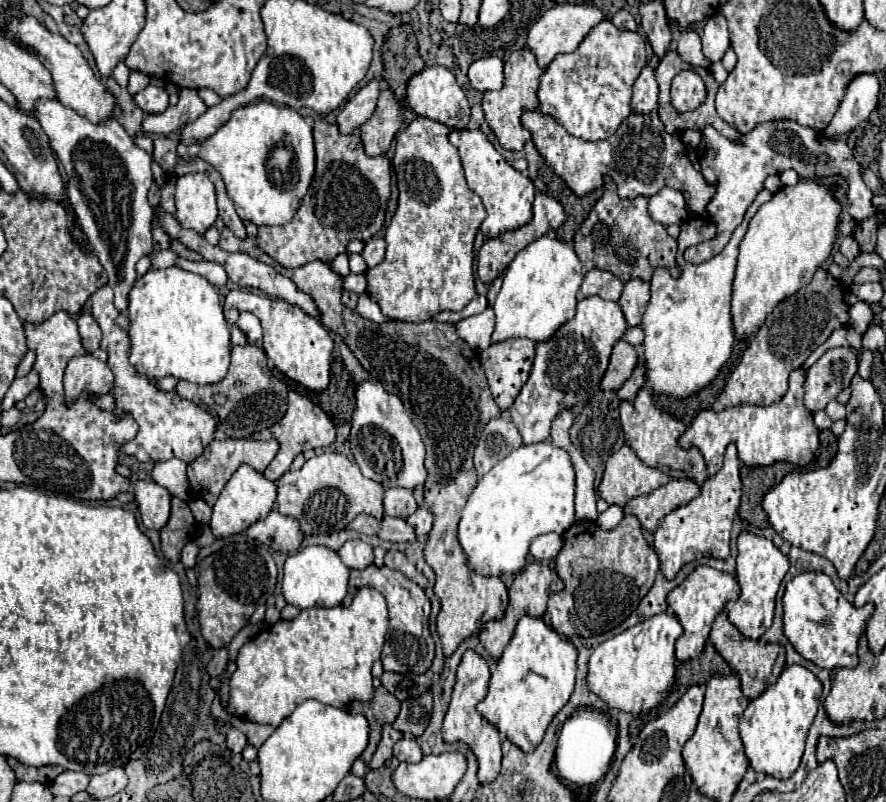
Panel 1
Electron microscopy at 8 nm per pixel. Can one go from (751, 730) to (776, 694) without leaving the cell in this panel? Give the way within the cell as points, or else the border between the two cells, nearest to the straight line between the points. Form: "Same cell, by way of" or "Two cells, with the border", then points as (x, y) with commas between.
Same cell, by way of (760, 725), (767, 704)

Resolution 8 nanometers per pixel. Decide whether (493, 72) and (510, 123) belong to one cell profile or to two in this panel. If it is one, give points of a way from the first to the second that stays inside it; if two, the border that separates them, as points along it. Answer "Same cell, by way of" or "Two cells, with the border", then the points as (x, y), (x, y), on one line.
Two cells, with the border (484, 94), (492, 90), (501, 90), (503, 88), (505, 61)

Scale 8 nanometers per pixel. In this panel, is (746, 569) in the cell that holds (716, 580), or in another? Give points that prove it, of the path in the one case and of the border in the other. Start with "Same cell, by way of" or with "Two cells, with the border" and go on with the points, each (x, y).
Two cells, with the border (724, 610), (725, 605), (729, 601), (736, 601), (739, 598), (739, 595), (741, 594), (739, 582), (737, 581), (737, 578), (734, 575)

